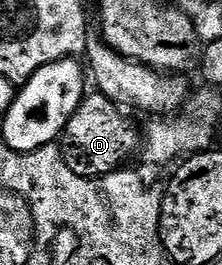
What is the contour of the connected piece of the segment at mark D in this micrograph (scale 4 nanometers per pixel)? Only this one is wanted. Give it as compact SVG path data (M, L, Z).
M96 91L90 92L71 117L63 134L63 156L80 177L105 177L126 164L133 152L143 145L143 133L116 101Z

